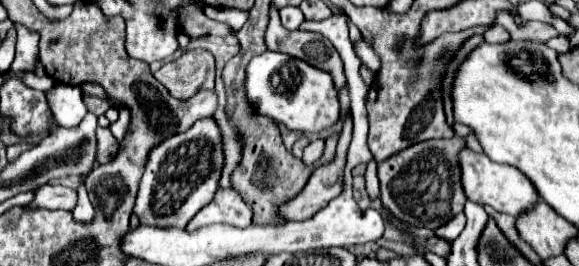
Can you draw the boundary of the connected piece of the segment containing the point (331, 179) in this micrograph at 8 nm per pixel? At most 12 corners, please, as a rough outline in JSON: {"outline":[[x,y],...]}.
{"outline":[[352,117],[344,119],[334,159],[282,203],[282,221],[304,221],[342,193]]}

